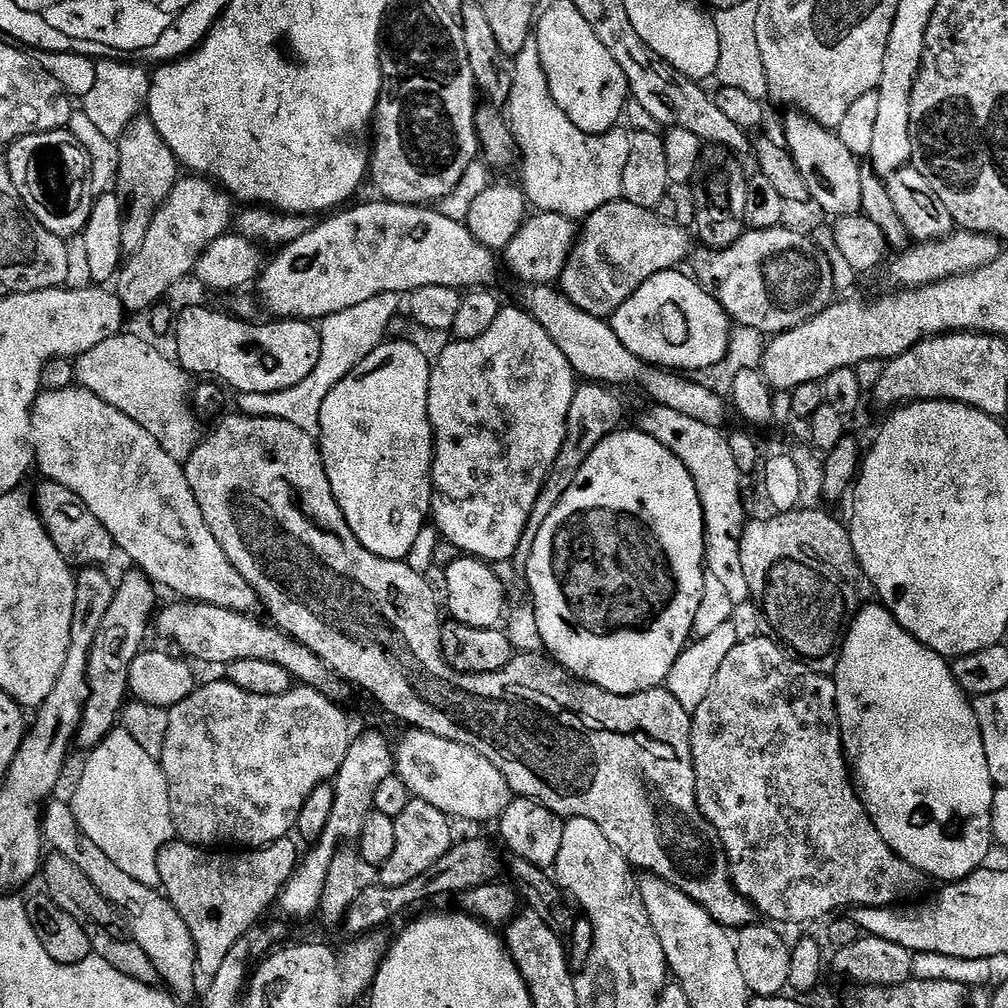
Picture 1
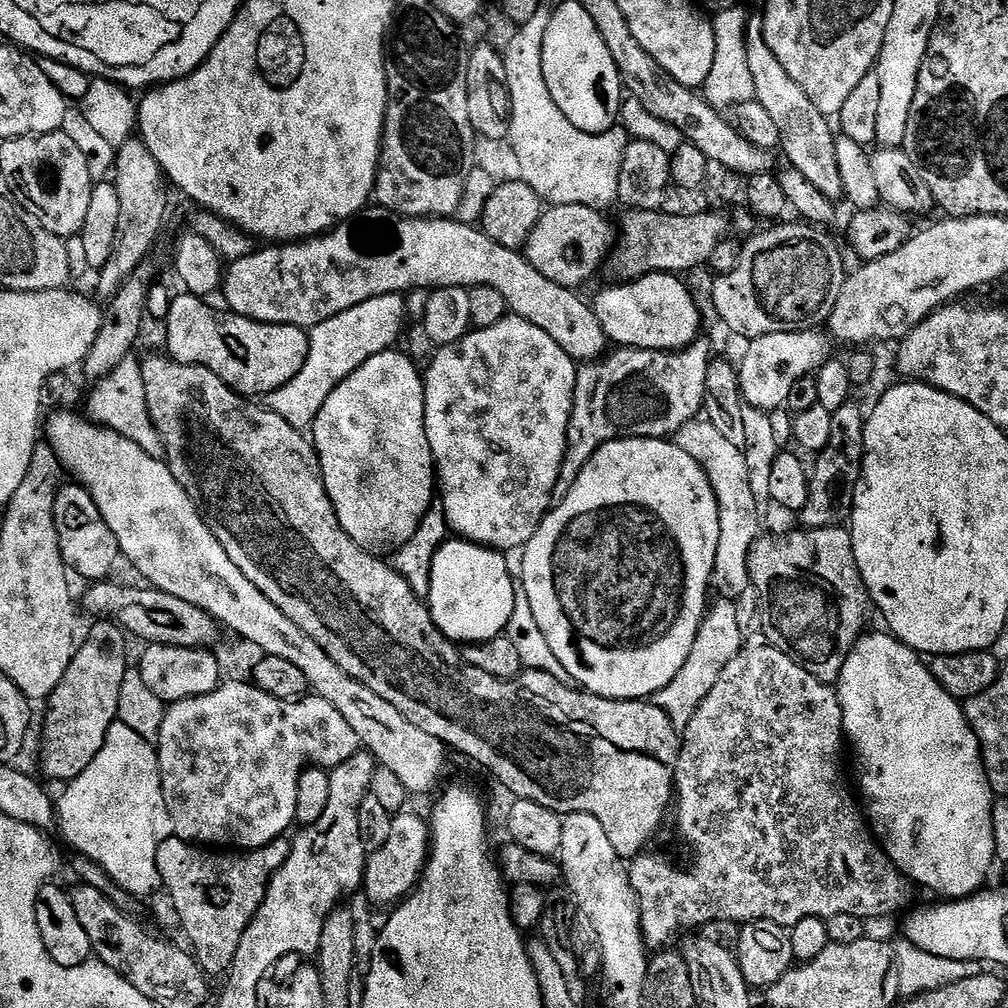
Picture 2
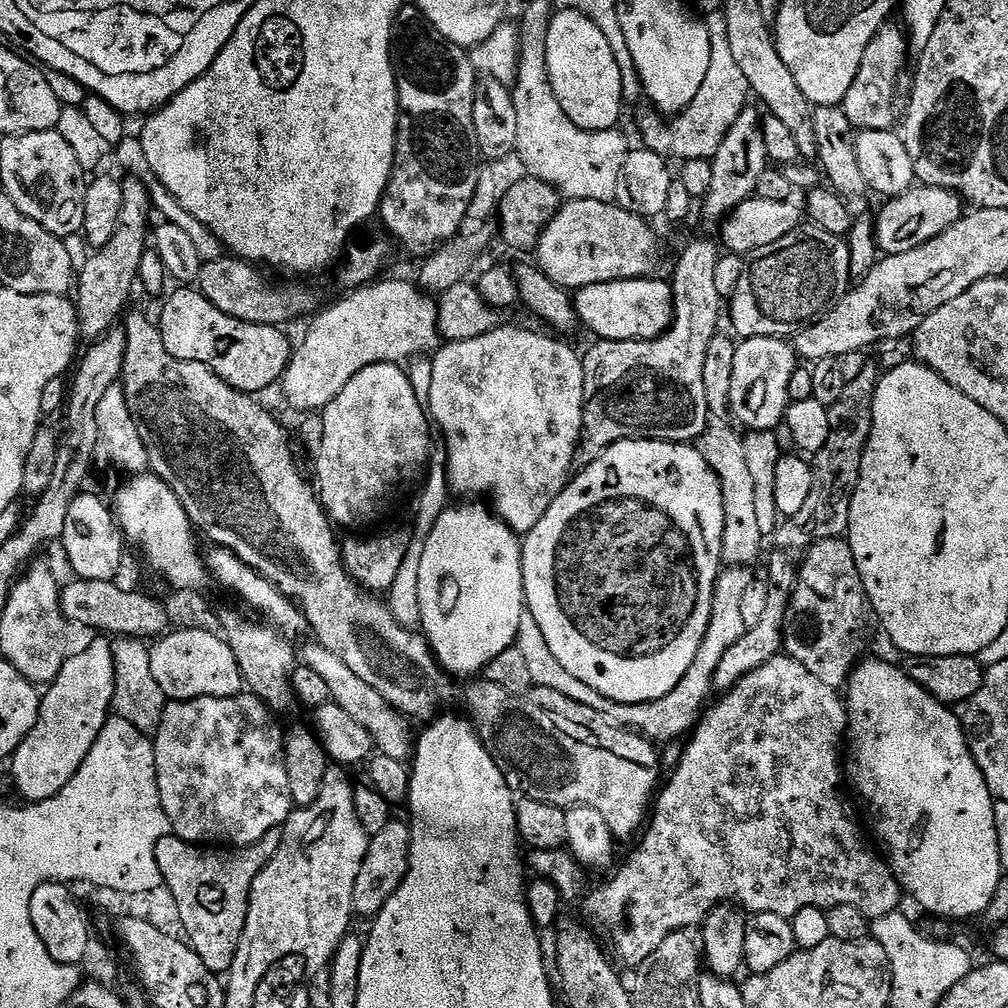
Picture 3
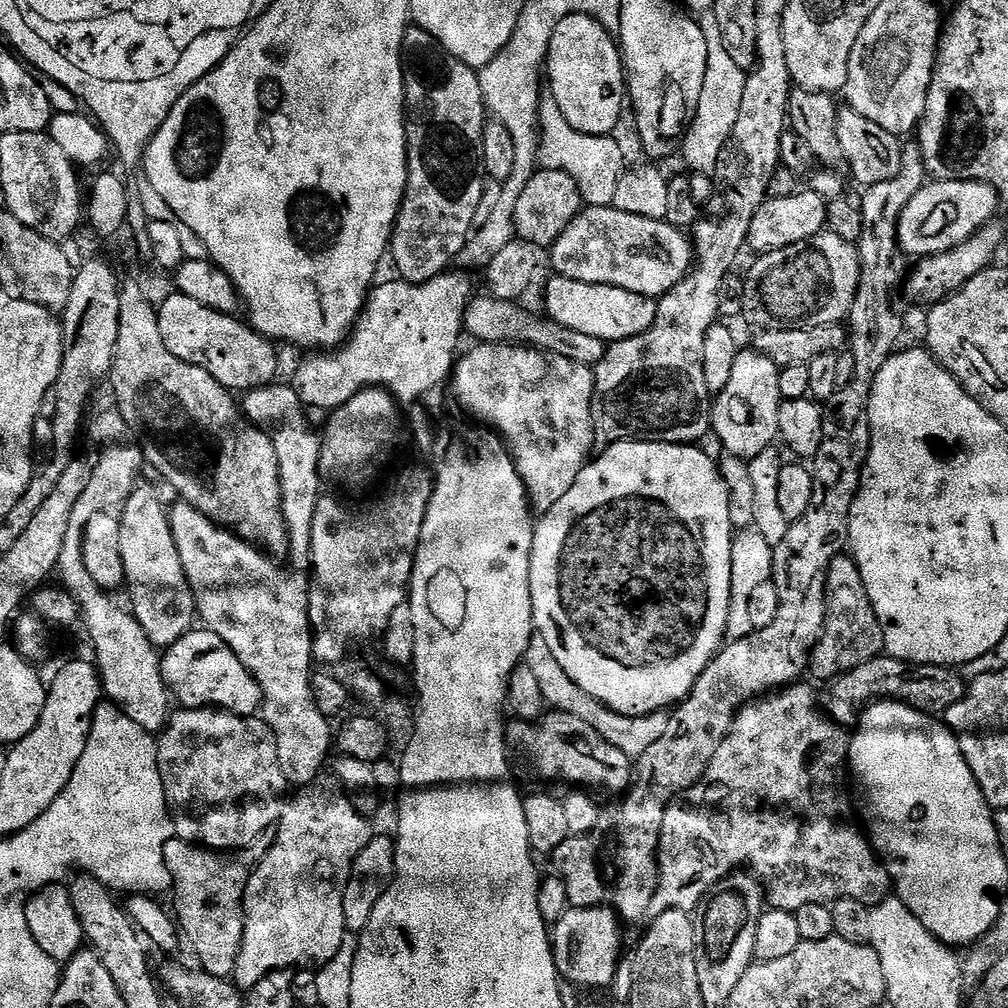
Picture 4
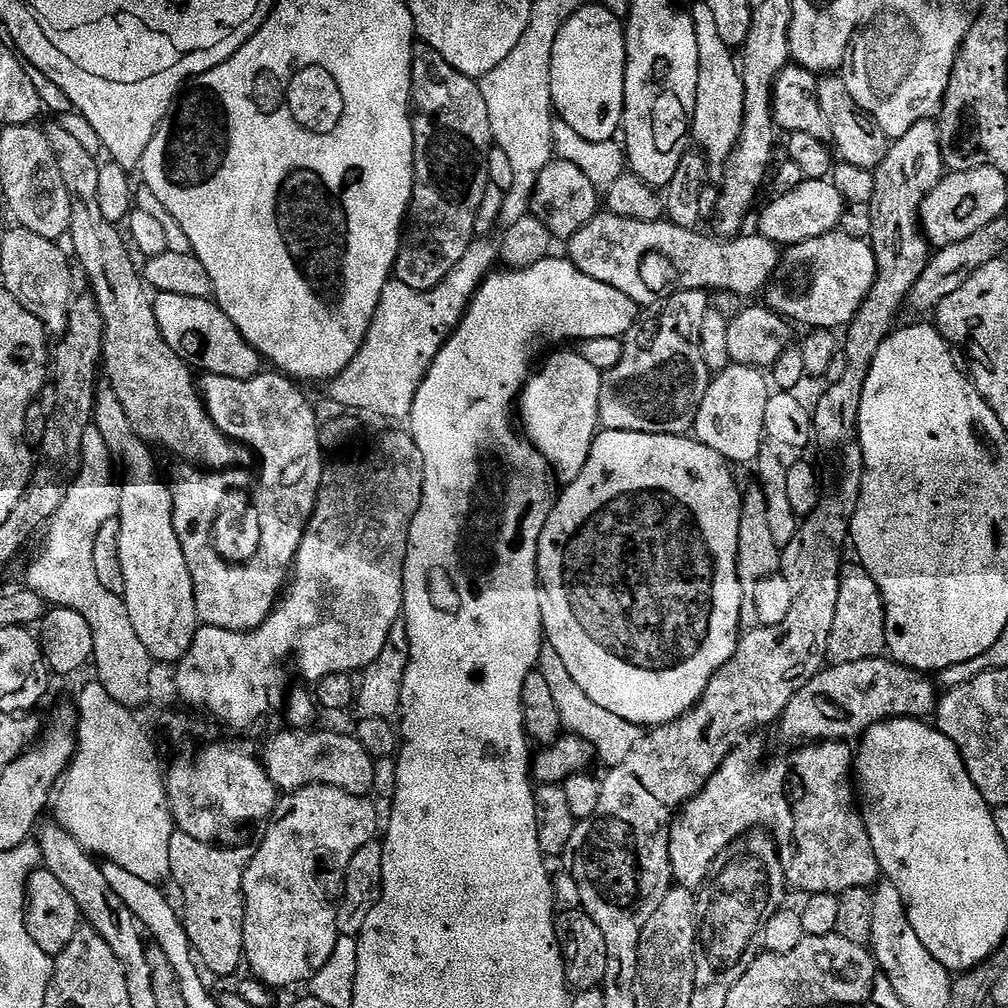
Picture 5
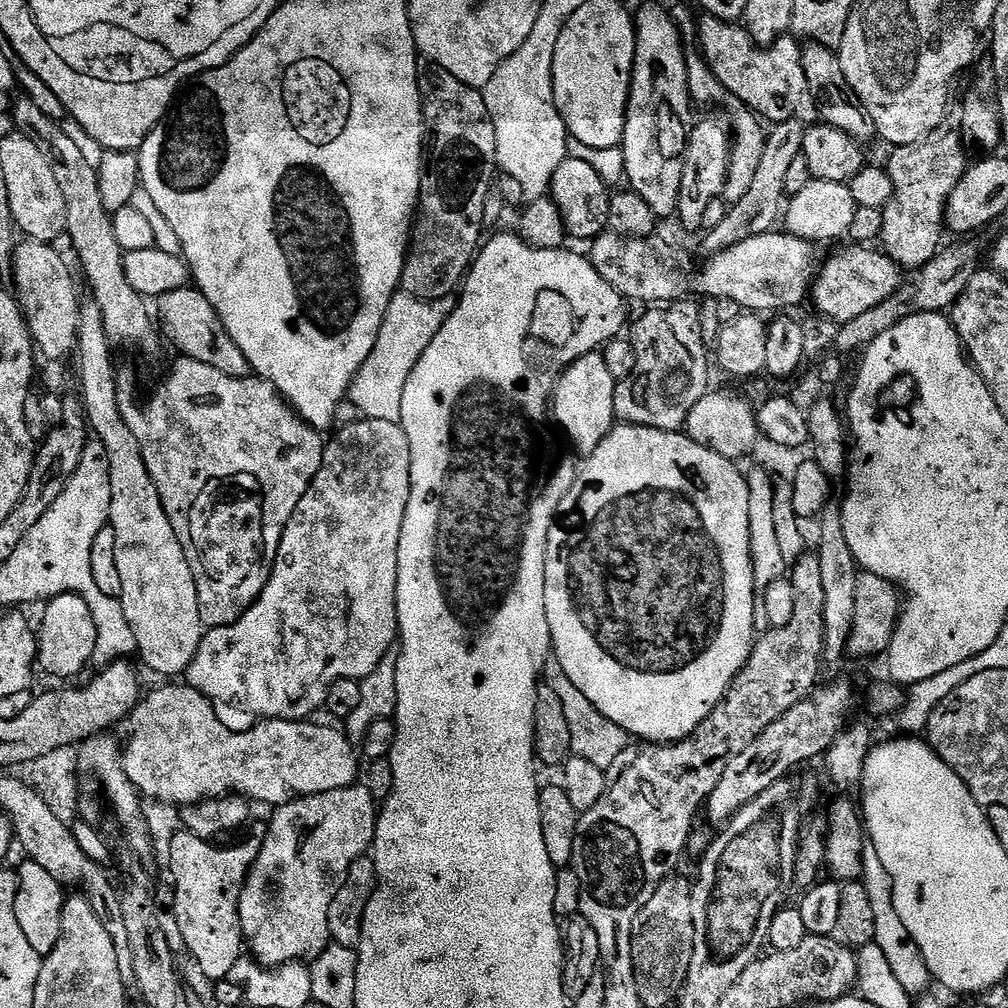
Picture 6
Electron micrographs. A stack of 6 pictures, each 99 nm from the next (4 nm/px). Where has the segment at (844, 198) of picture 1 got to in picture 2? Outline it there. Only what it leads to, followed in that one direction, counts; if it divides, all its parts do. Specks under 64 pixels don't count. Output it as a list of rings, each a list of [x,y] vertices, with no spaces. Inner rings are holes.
[[[752,14],[748,17],[746,58],[750,61],[750,74],[754,77],[755,100],[762,106],[766,106],[766,111],[774,117],[774,123],[778,126],[782,156],[784,152],[785,158],[789,160],[787,163],[791,167],[797,168],[802,174],[802,178],[806,178],[806,182],[814,185],[814,190],[822,190],[822,194],[826,194],[826,198],[830,198],[834,202],[839,201],[844,195],[844,186],[842,174],[838,174],[837,133],[834,128],[832,132],[831,126],[828,125],[831,124],[829,117],[824,116],[822,110],[818,110],[818,106],[814,106],[814,102],[810,102],[810,94],[806,94],[806,90],[802,90],[802,86],[798,86],[798,82],[794,82],[794,78],[790,78],[790,74],[786,74],[782,62],[778,62],[774,50],[770,50],[770,46],[766,44],[763,15]]]

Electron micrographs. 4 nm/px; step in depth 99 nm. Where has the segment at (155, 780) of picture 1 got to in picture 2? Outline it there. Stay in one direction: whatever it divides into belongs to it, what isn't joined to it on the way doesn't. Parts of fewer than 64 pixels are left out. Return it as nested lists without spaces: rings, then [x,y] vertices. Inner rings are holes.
[[[115,720],[106,730],[106,742],[98,750],[98,758],[78,774],[78,778],[67,781],[64,793],[58,796],[55,805],[55,819],[64,840],[76,854],[93,860],[104,868],[106,875],[115,887],[126,891],[132,898],[151,897],[161,891],[162,885],[158,874],[158,846],[172,836],[170,810],[166,810],[166,798],[162,794],[160,777],[160,753],[151,740],[142,738],[135,730],[130,730],[119,720]]]

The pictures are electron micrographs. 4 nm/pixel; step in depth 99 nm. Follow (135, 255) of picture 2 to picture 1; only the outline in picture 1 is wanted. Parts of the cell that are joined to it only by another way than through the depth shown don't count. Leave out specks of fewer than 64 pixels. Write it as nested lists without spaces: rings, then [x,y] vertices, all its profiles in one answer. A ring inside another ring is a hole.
[[[144,114],[137,116],[136,121],[122,133],[118,145],[120,149],[120,174],[118,177],[120,188],[118,188],[118,192],[123,201],[121,246],[125,253],[131,254],[138,251],[142,242],[146,242],[146,233],[150,230],[150,222],[154,222],[154,214],[164,205],[170,190],[174,190],[176,181],[181,179],[182,165],[176,159],[176,155],[166,146],[162,134],[158,134],[154,122]]]

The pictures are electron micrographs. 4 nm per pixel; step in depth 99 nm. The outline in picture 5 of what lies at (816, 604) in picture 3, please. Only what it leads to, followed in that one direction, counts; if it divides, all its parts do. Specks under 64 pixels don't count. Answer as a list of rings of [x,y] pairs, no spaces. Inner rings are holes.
[[[858,562],[845,563],[840,569],[838,606],[834,610],[834,626],[828,639],[829,665],[877,659],[885,651],[884,600],[870,574]]]

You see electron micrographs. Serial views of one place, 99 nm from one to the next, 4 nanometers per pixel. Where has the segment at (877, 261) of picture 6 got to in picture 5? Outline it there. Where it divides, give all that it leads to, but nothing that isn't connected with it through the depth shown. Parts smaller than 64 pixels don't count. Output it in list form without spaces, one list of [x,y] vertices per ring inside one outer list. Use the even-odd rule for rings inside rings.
[[[837,230],[822,234],[818,238],[810,238],[801,244],[785,247],[776,273],[772,275],[762,296],[763,299],[768,299],[765,300],[767,307],[793,325],[805,324],[805,329],[808,330],[818,328],[840,330],[858,314],[862,302],[870,294],[875,281],[876,259],[871,243],[868,240],[850,238],[845,232]]]

